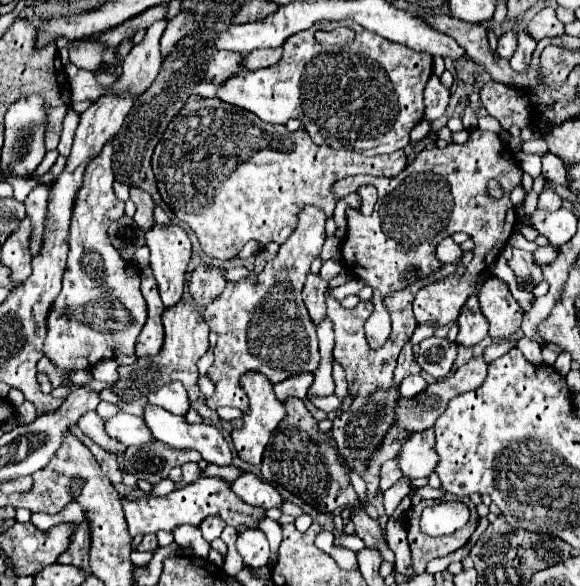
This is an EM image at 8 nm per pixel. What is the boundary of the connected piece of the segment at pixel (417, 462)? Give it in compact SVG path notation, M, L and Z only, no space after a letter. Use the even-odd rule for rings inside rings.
M426 429L420 433L412 433L402 443L402 449L394 459L398 461L402 475L410 479L428 477L438 463L438 455L434 451L434 431Z

